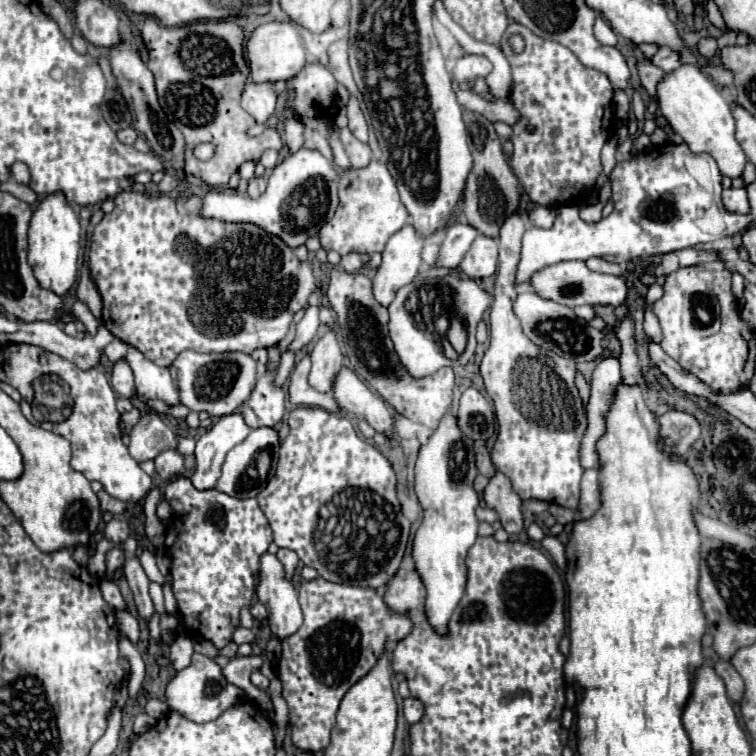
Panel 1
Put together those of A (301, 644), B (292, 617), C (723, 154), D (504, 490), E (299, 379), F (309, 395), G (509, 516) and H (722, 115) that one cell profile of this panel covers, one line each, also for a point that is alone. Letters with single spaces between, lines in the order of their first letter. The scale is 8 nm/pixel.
A
B
C H
D G
E F

